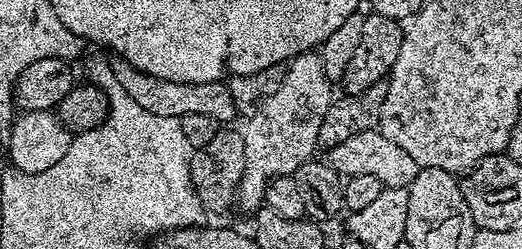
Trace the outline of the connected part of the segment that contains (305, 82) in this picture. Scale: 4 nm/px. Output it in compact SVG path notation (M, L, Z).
M317 51L302 52L285 65L276 94L272 94L272 100L262 112L255 112L249 117L250 125L241 129L242 149L240 150L240 162L233 179L230 180L230 205L226 208L225 223L229 227L239 230L249 229L258 223L260 217L267 215L271 202L273 184L278 176L293 177L294 171L315 155L314 148L319 147L318 130L320 122L324 120L324 114L328 110L332 99L331 81L327 80L322 70L322 64L318 60Z

